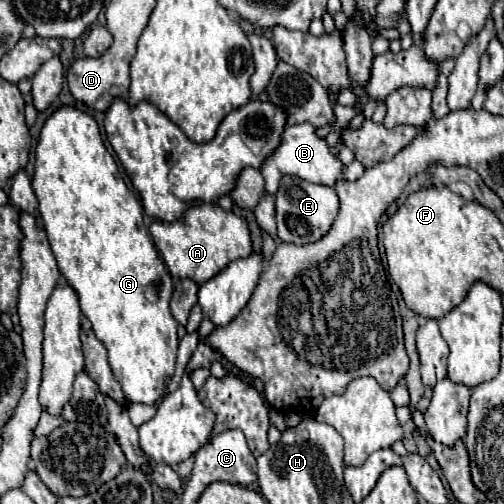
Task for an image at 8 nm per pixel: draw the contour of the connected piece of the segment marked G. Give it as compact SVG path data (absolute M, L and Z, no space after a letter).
M60 106L44 122L36 146L32 188L38 198L38 212L58 270L78 294L80 310L92 322L98 340L106 346L112 374L120 382L124 398L132 404L154 404L164 396L176 366L178 322L168 308L172 298L172 278L144 224L144 210L122 180L112 154L102 142L100 128L90 114L74 106Z

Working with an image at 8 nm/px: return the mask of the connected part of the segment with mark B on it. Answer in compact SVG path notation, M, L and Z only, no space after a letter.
M310 122L288 126L286 132L284 132L284 138L282 138L282 144L278 146L276 154L272 158L268 158L264 162L264 166L260 168L260 172L262 172L264 180L266 180L266 192L268 194L276 194L278 182L280 182L280 178L284 174L298 176L302 180L322 184L322 186L334 186L342 178L342 170L344 170L344 164L332 152L332 148L328 146L326 138L316 134L316 128Z

